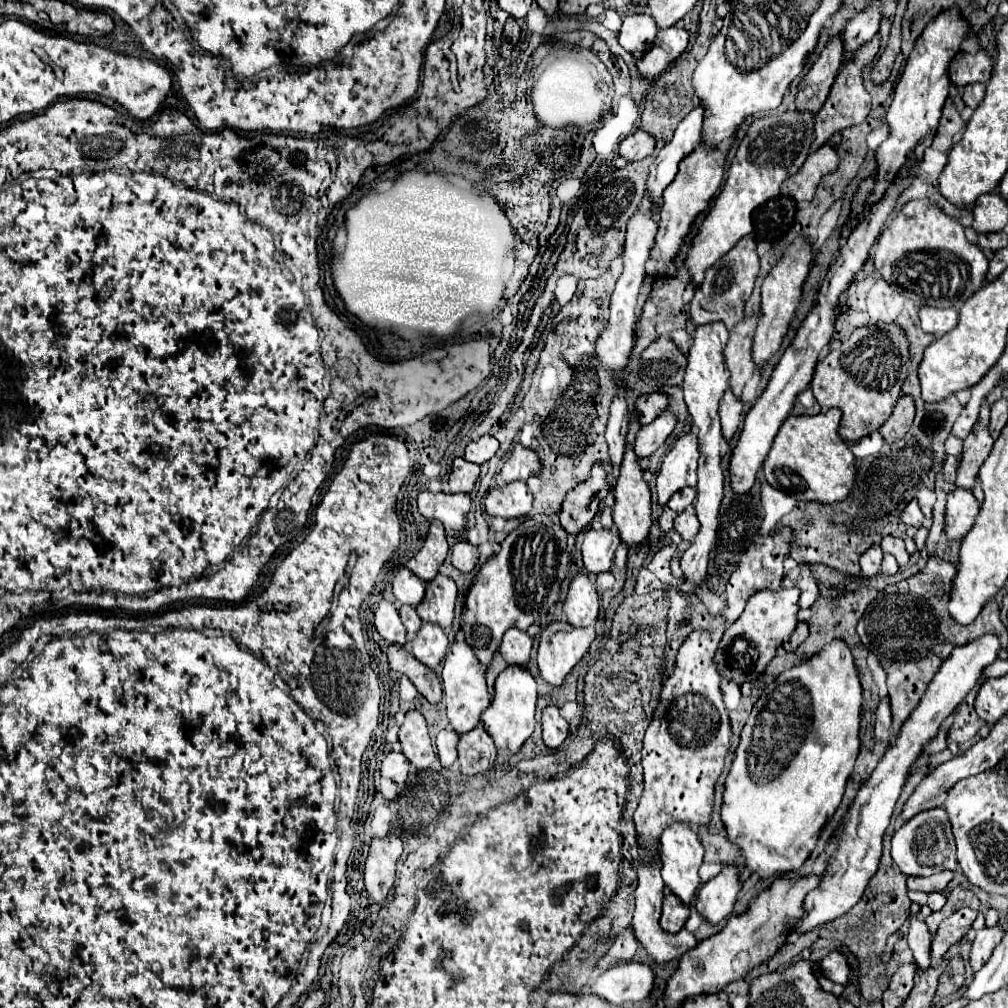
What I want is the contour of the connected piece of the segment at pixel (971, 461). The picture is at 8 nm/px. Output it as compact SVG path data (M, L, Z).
M983 400L979 420L963 444L963 460L959 464L957 480L955 480L957 486L973 488L975 476L981 464L987 460L991 448L993 448L993 438L989 434L989 404L987 400Z

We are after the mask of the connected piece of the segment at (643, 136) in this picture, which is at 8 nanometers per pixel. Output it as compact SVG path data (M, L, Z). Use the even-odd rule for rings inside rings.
M637 130L635 134L627 136L623 142L621 142L621 148L619 148L619 154L625 156L627 160L635 162L635 160L643 160L647 156L653 154L655 150L655 138L651 138L649 132L645 130Z

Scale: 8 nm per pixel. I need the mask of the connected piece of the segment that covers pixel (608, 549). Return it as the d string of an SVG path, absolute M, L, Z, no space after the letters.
M587 528L585 538L583 538L583 546L581 546L583 564L585 564L587 572L591 572L591 574L607 572L613 564L613 556L615 556L619 542L621 542L621 538L613 530Z

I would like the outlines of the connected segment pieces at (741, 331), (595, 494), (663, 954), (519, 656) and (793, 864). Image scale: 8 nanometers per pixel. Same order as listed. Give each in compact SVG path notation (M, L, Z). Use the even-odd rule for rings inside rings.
M755 312L751 318L741 320L731 328L729 342L725 346L725 362L731 370L729 386L735 396L741 396L743 386L753 376L755 362L753 362L753 332L759 320L759 312Z
M597 464L591 470L591 478L587 478L587 482L581 482L581 486L575 486L575 490L567 494L559 512L563 530L571 536L577 536L585 526L589 526L599 510L599 500L605 498L607 492L605 470L601 464Z
M639 846L639 858L637 858L639 866L637 866L637 906L635 906L635 916L633 916L633 930L635 936L641 940L641 944L645 946L645 950L649 952L649 956L655 962L669 962L673 958L683 956L685 952L689 952L691 948L695 948L697 938L687 932L685 928L679 930L677 934L667 934L661 926L659 926L659 918L661 918L661 902L663 902L663 878L661 878L661 858L659 854L655 854L653 848L641 848Z
M511 628L511 630L507 630L505 636L503 636L499 654L503 656L503 660L505 660L509 666L513 666L513 664L525 666L525 664L529 662L531 646L533 646L533 640L529 638L527 632L523 632L523 630L519 630L519 628Z
M833 640L813 658L781 672L753 704L725 778L721 804L721 822L727 840L739 846L751 874L757 874L763 880L779 872L799 870L813 852L821 828L835 814L843 798L845 782L853 772L859 754L861 704L863 694L853 656L841 640Z

